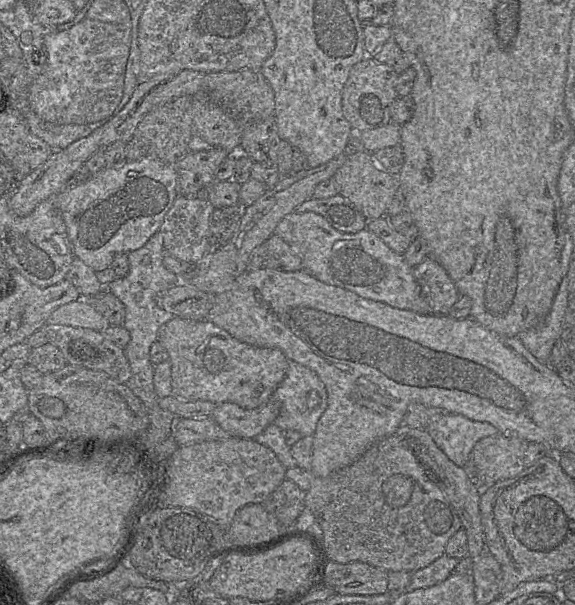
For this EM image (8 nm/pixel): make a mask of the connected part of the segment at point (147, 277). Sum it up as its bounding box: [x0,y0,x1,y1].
[96,231,189,409]

